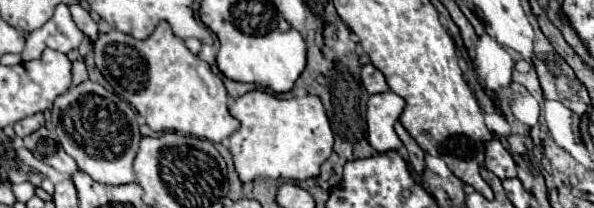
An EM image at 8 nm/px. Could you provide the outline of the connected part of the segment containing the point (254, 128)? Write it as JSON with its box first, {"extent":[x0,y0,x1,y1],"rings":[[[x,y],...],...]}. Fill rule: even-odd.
{"extent":[230,89,334,181],"rings":[[[254,89],[238,97],[230,105],[230,113],[242,123],[240,129],[230,135],[234,167],[242,181],[252,181],[256,177],[282,181],[316,177],[320,165],[332,155],[334,133],[324,105],[316,95],[282,99],[264,89]]]}

